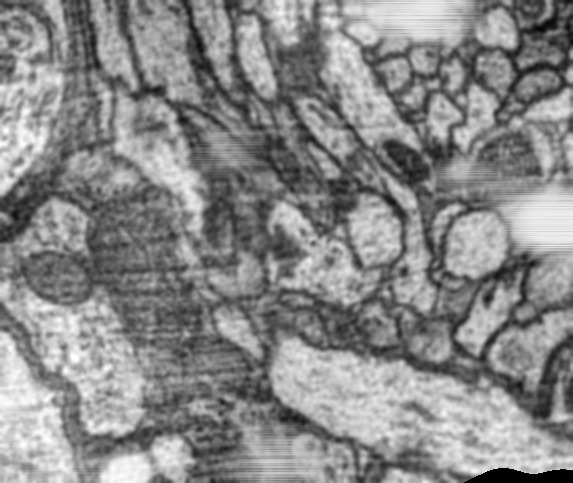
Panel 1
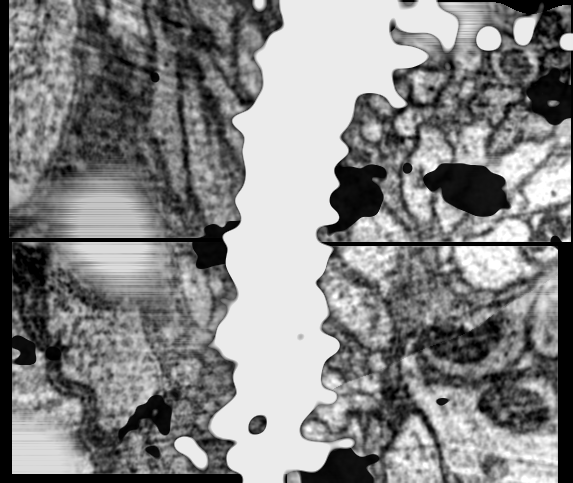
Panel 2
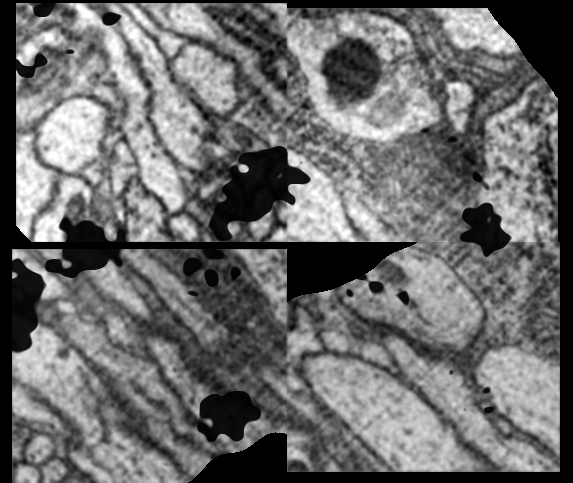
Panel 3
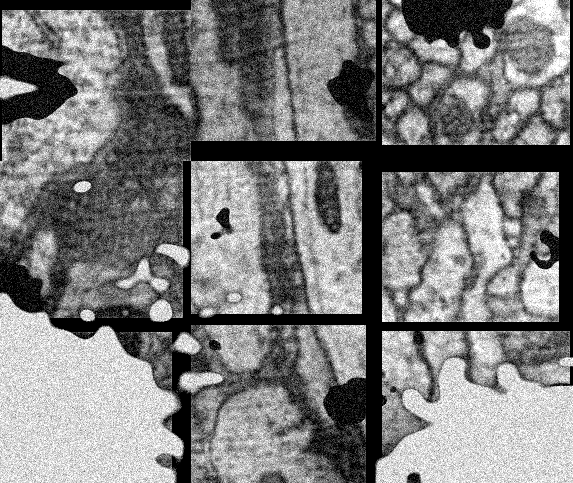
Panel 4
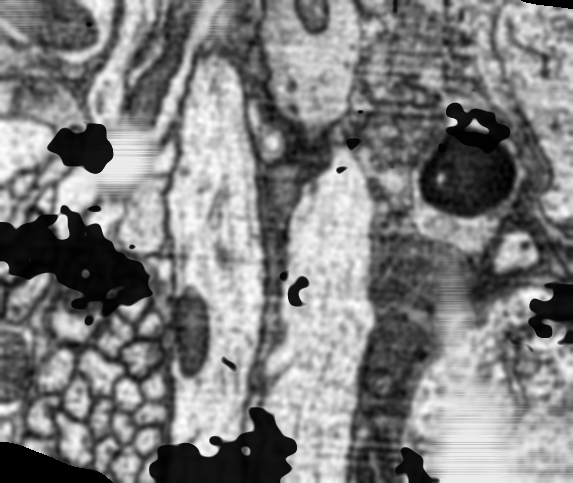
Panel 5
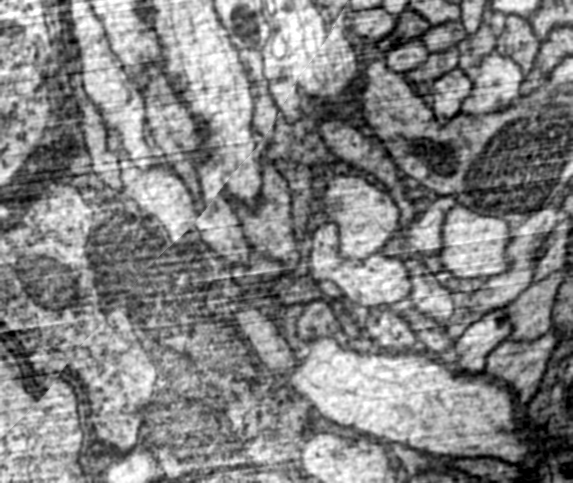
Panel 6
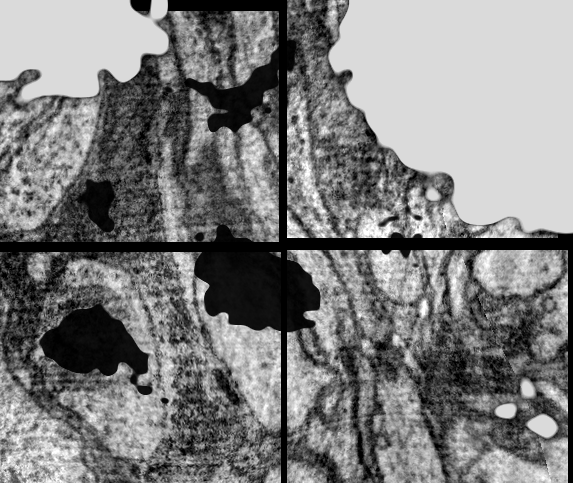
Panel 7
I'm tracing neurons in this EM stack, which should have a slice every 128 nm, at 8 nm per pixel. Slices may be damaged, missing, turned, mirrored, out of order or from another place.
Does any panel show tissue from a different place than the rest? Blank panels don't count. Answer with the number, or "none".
none

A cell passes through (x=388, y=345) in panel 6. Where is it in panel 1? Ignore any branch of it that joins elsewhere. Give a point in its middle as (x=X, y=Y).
(x=382, y=333)

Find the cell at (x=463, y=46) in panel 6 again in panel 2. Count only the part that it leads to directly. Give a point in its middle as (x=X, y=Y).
(x=446, y=107)

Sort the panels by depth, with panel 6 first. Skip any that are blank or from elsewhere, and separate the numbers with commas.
6, 1, 2, 7, 3, 4, 5

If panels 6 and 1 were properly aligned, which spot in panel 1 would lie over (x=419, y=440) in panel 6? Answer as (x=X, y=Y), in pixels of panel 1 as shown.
(x=400, y=454)

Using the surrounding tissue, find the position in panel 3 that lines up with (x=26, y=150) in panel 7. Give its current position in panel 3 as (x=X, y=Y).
(x=548, y=190)

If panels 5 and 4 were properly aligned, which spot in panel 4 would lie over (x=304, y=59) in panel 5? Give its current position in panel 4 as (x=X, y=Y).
(x=276, y=434)

